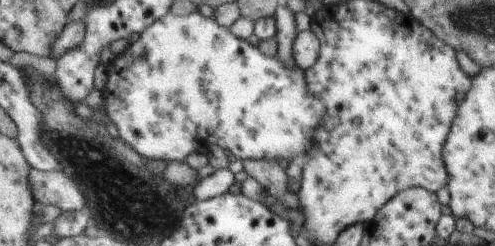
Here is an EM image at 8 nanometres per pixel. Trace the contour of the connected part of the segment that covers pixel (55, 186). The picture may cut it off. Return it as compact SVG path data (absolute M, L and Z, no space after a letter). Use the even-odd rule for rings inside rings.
M30 169L30 187L33 188L34 199L39 203L48 203L66 211L85 210L88 207L88 197L78 189L80 185L74 179L66 177L60 171L40 171Z

